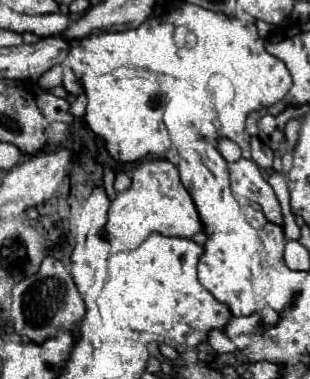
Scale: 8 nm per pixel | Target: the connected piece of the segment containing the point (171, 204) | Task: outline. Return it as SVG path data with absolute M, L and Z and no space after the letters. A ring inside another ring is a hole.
M166 159L142 161L132 173L132 187L116 195L108 209L108 221L104 225L104 237L108 241L116 239L134 251L146 237L160 233L164 237L184 237L190 239L202 231L196 207L190 199L190 193L180 183L178 169Z

